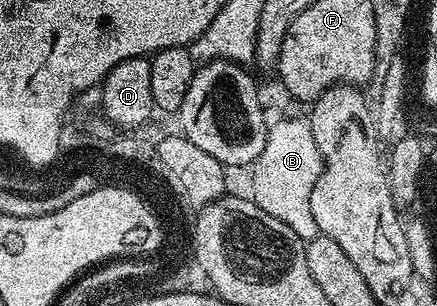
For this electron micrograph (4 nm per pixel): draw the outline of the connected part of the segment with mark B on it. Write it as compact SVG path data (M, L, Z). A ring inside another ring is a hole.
M304 117L285 118L282 122L269 126L269 135L263 144L263 152L259 152L253 161L252 197L256 199L267 216L281 220L303 240L317 237L319 231L315 218L311 216L311 192L325 166L321 159L319 144L315 144L315 136L311 136L311 128Z

